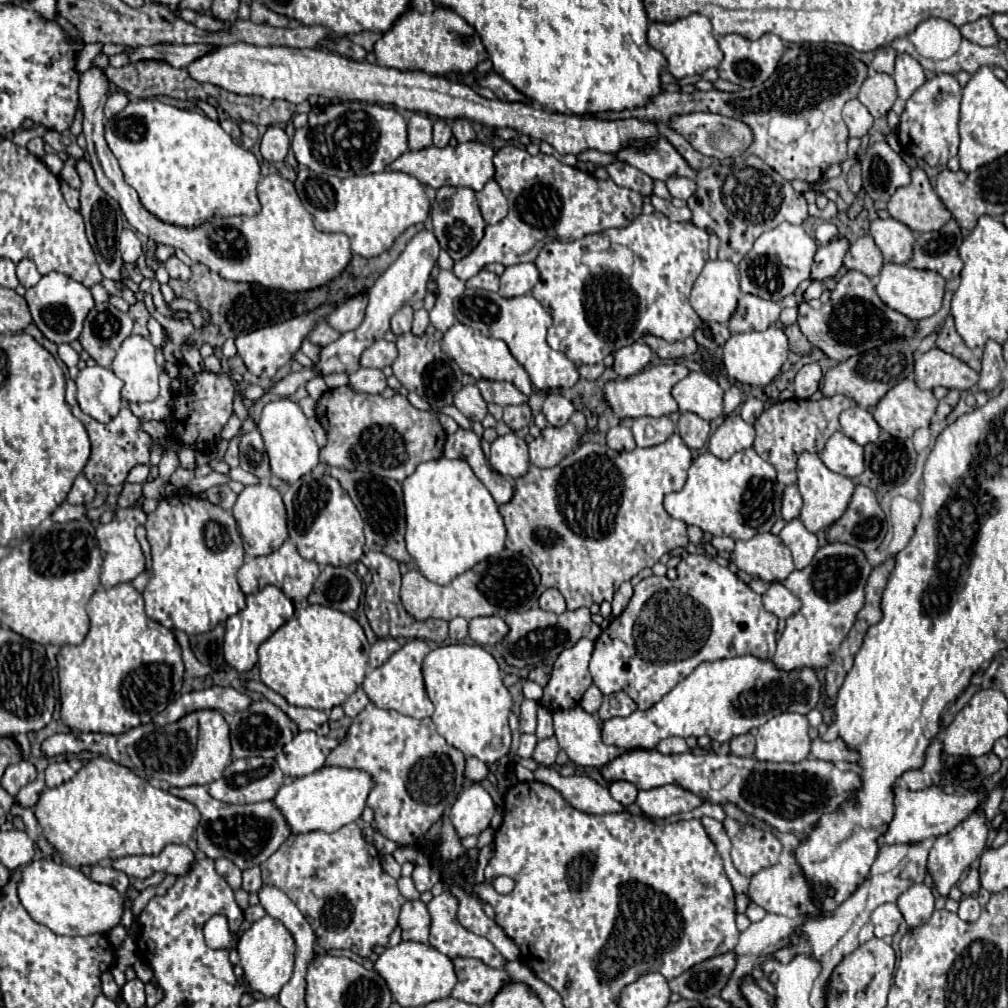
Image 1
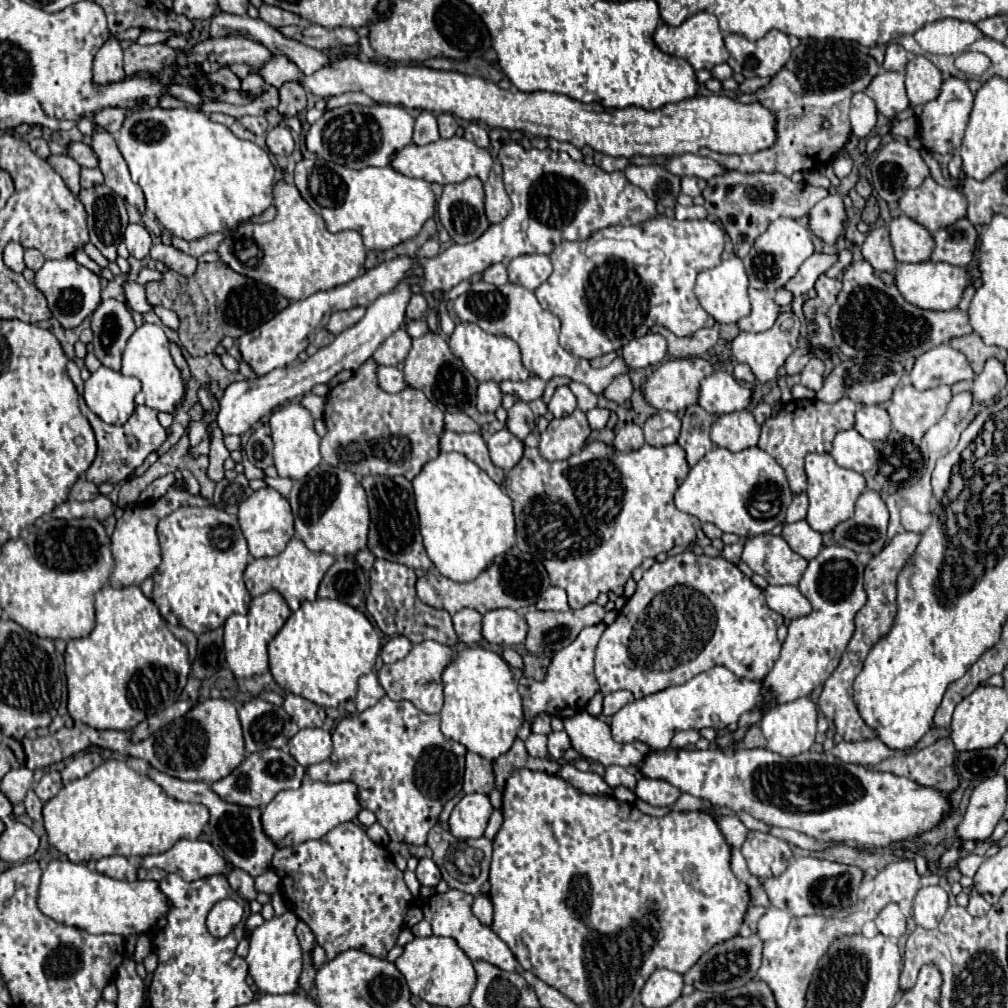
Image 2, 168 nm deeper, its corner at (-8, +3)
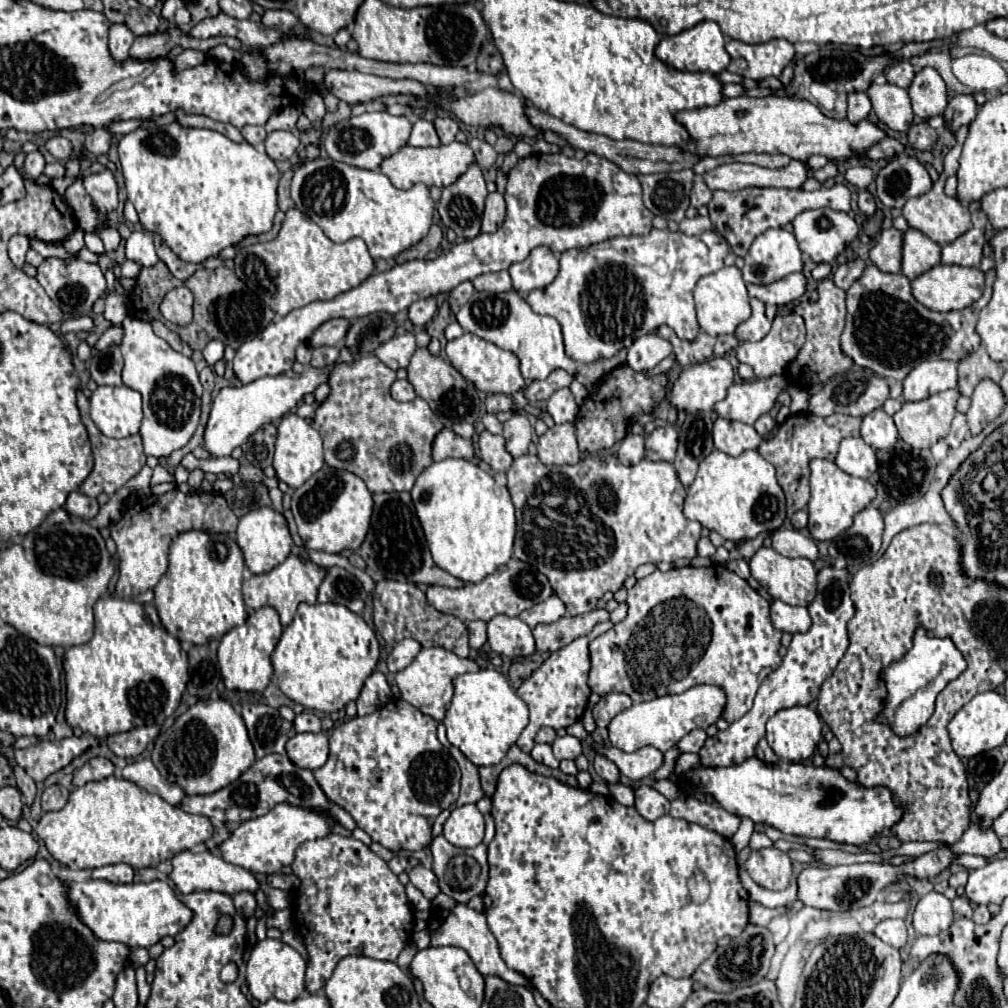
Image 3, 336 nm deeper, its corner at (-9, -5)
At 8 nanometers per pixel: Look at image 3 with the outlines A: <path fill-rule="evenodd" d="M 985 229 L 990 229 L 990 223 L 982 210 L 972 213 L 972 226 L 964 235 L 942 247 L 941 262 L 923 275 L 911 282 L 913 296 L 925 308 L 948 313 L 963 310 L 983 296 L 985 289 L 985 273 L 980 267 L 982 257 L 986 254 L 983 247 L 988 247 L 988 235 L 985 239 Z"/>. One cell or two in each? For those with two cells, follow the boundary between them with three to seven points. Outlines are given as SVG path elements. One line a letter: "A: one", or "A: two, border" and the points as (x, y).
A: two, border (940, 262), (976, 266), (978, 268)

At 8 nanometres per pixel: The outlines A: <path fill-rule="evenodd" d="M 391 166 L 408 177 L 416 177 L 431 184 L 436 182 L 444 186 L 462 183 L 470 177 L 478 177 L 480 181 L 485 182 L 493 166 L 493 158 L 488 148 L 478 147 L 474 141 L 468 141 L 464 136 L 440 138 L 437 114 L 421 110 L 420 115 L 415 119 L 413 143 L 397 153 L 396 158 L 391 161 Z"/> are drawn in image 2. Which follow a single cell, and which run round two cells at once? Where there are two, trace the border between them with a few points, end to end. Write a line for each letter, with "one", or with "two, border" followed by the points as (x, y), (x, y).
A: two, border (441, 138), (422, 145), (413, 143)

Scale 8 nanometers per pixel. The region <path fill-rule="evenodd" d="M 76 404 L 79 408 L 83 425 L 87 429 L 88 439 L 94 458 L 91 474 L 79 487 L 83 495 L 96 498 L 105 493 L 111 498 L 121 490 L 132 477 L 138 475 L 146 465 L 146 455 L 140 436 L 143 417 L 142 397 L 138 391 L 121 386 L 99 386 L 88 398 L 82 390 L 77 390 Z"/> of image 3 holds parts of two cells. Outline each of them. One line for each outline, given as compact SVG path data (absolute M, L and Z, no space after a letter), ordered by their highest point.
M99 386L89 399L90 417L103 435L114 439L140 434L143 417L138 391L121 386Z
M77 390L76 404L79 408L83 425L87 429L88 439L94 458L94 466L91 474L86 477L85 481L79 487L79 492L83 495L96 498L98 495L105 493L111 498L117 491L121 490L132 477L138 475L142 467L146 465L146 455L143 451L143 444L140 434L130 435L120 439L106 437L97 429L90 417L90 404L88 398L82 390Z

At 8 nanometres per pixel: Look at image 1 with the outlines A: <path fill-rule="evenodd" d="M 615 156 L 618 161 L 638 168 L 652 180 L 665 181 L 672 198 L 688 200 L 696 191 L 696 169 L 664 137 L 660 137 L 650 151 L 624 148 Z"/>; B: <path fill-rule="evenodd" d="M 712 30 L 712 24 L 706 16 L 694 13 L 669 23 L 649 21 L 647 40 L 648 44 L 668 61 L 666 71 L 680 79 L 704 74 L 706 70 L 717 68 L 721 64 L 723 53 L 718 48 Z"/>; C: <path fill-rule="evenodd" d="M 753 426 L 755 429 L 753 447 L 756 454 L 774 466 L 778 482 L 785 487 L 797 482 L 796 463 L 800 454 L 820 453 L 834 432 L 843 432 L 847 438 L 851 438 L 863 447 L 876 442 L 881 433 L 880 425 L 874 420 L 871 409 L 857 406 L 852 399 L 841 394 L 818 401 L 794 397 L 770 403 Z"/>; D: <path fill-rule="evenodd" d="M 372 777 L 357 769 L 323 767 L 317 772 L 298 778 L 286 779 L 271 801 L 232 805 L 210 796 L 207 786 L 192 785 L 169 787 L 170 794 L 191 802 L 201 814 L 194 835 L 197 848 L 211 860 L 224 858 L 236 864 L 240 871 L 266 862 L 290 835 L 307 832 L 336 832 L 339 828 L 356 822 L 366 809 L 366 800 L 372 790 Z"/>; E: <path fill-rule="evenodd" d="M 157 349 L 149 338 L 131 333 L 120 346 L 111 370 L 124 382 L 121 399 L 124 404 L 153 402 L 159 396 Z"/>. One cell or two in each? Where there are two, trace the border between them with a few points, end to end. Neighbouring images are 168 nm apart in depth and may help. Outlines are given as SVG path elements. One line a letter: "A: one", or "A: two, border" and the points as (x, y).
A: two, border (694, 179), (672, 175), (665, 181)
B: one
C: two, border (854, 405), (852, 404), (847, 407), (839, 415), (838, 420), (841, 430)
D: two, border (271, 801), (283, 817), (291, 834)
E: one

